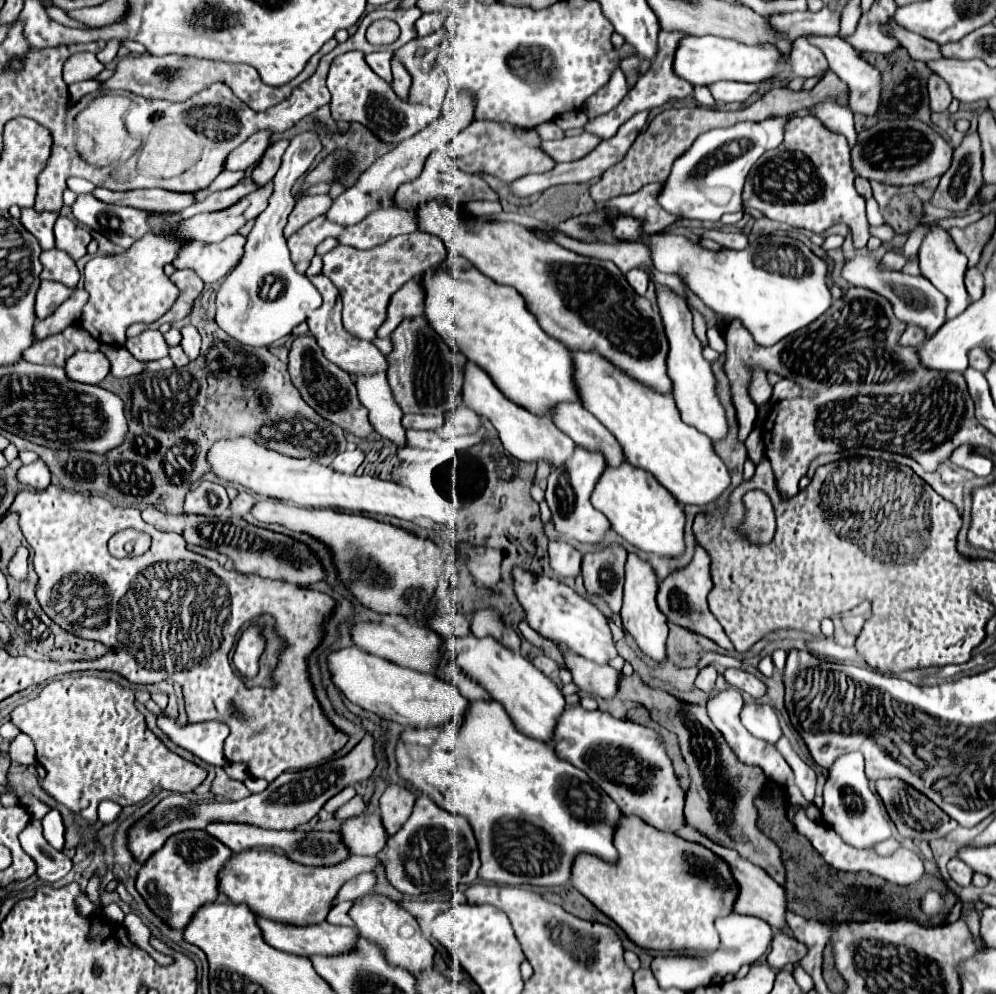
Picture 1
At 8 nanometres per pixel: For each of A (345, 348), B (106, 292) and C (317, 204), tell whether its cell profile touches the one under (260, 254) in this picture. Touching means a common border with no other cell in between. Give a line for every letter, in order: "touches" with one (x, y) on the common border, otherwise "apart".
A: touches (320, 295)
B: touches (268, 200)
C: touches (287, 219)

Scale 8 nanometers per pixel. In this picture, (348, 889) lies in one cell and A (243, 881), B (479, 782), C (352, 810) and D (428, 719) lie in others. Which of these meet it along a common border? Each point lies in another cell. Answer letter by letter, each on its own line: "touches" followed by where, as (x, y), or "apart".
A: touches (347, 881)
B: apart
C: apart
D: apart

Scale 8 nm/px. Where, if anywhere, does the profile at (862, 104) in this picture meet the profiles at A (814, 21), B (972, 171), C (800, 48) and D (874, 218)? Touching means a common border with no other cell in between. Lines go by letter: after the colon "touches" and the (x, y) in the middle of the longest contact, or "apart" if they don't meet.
A: touches (821, 34)
B: apart
C: touches (819, 48)
D: apart

